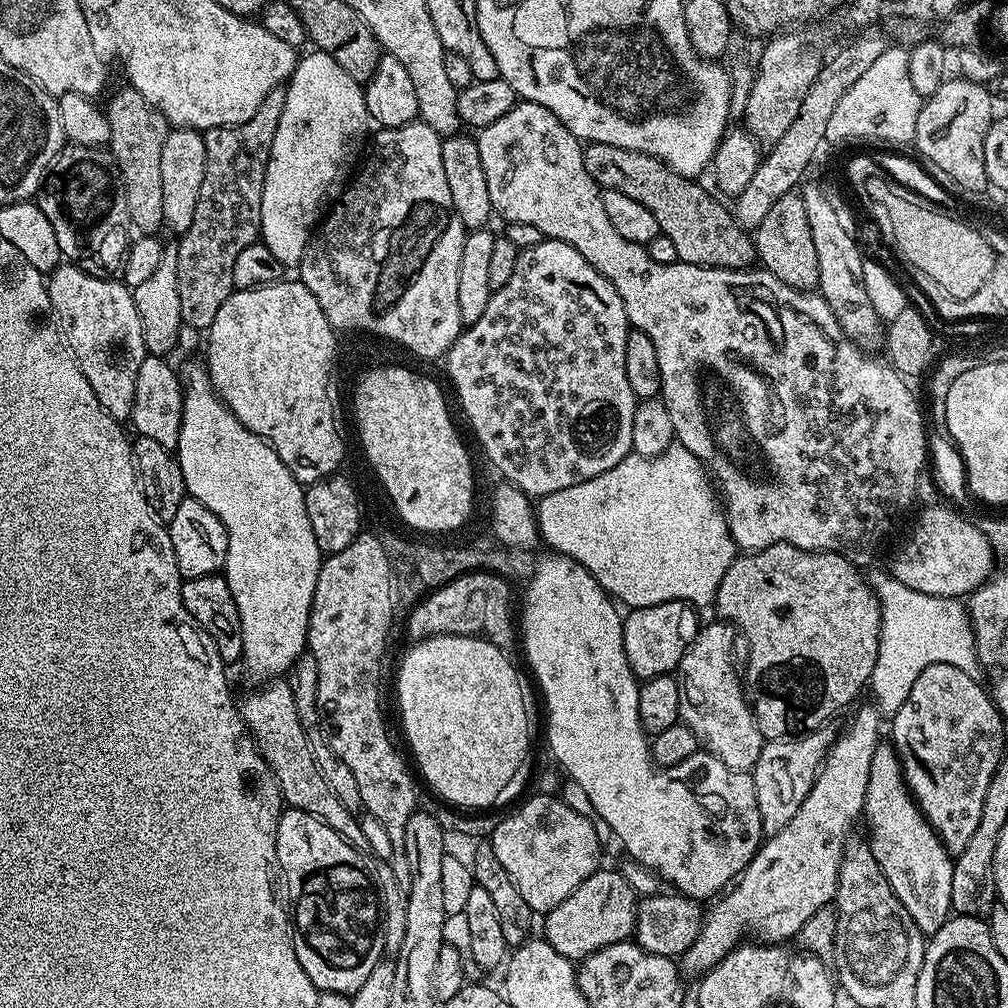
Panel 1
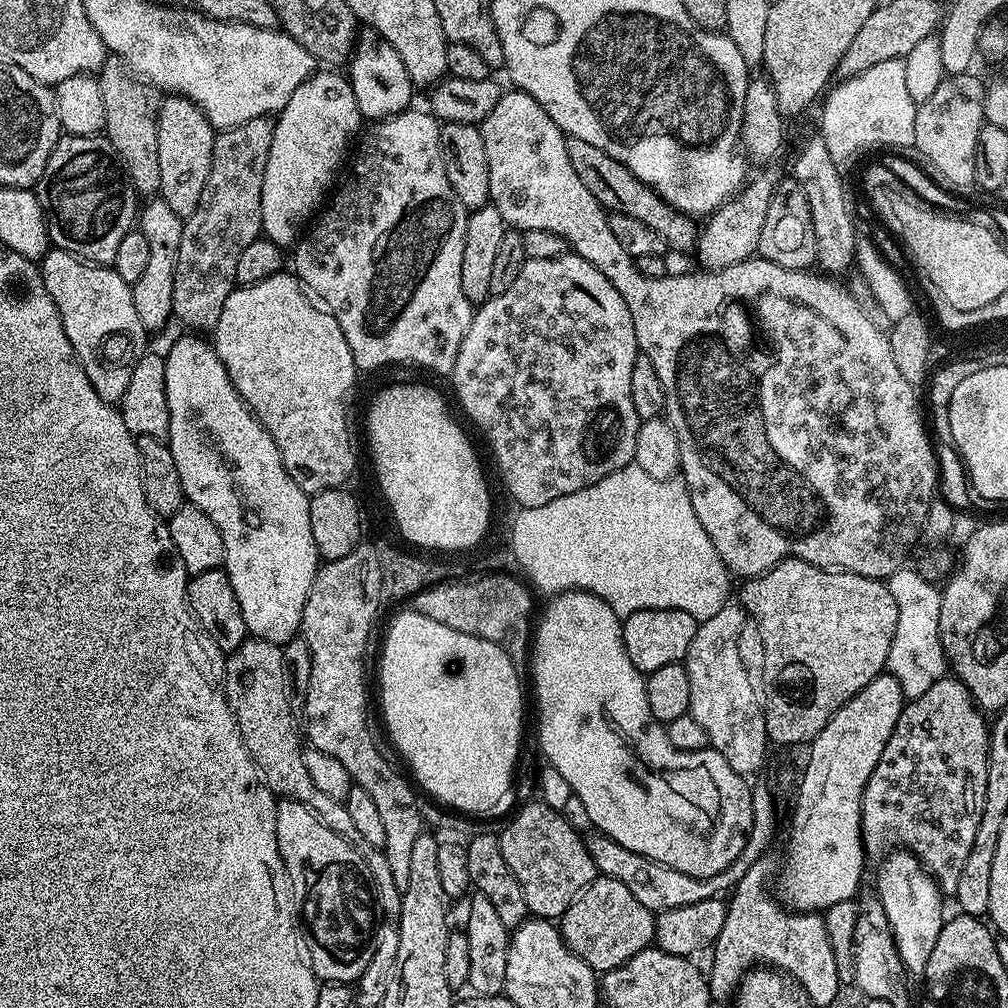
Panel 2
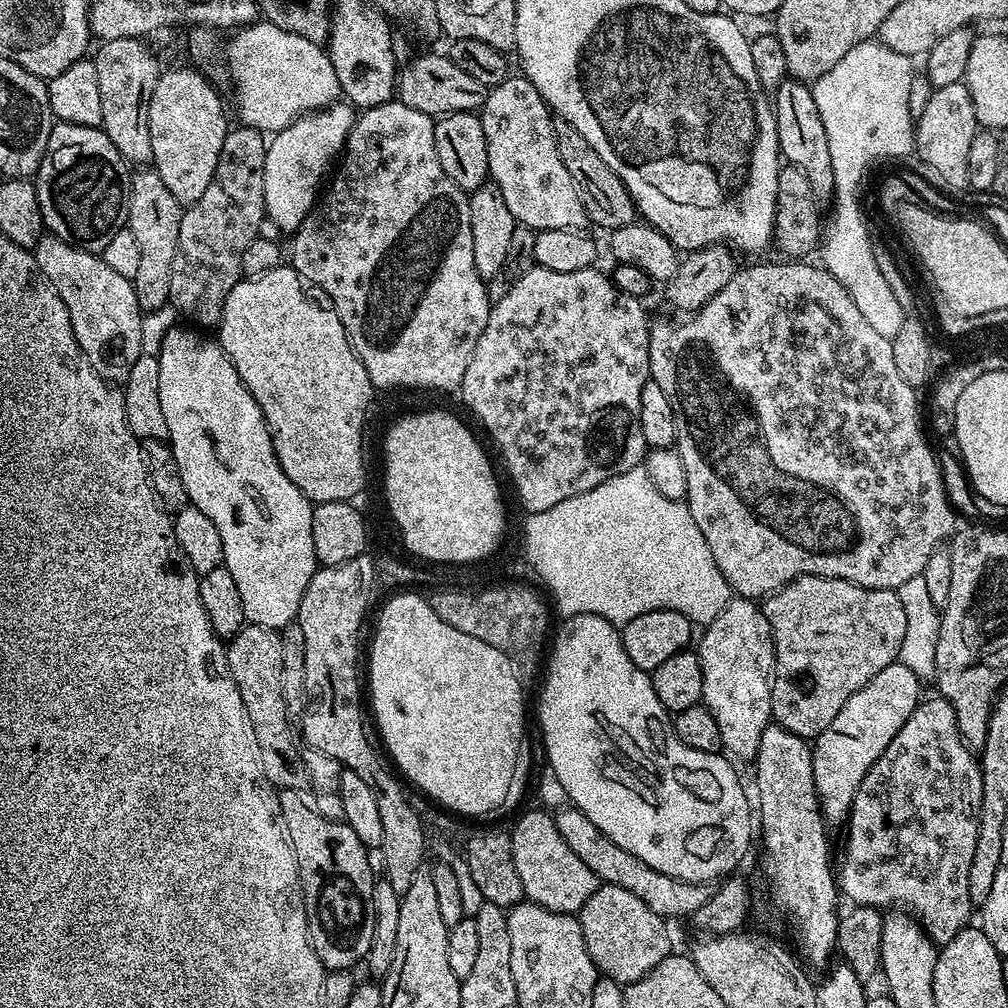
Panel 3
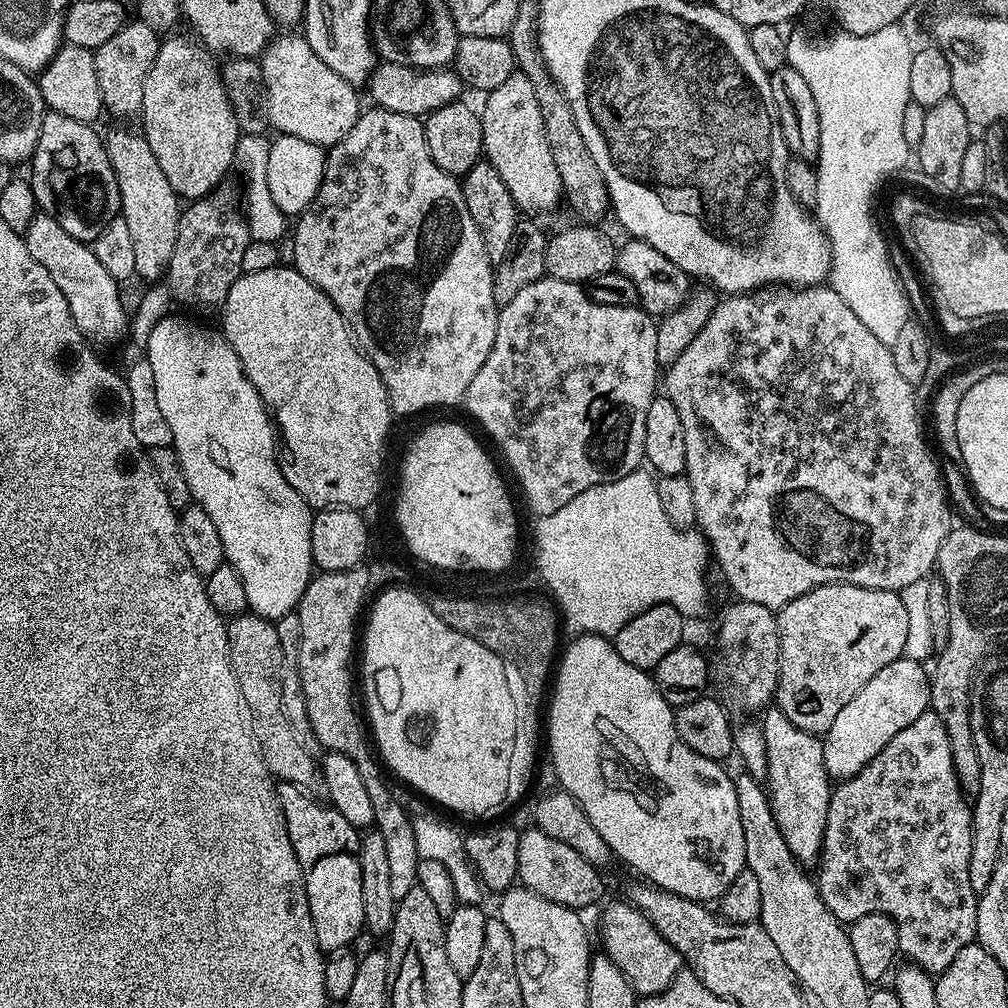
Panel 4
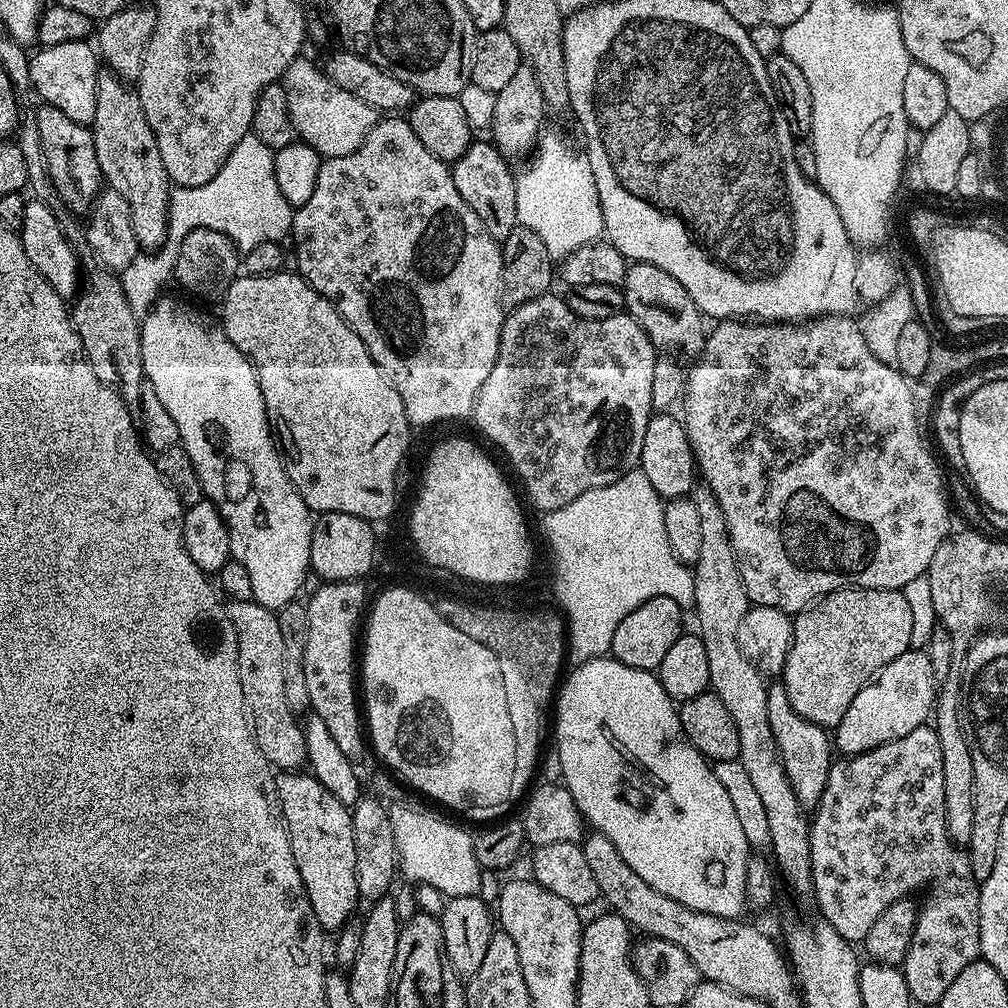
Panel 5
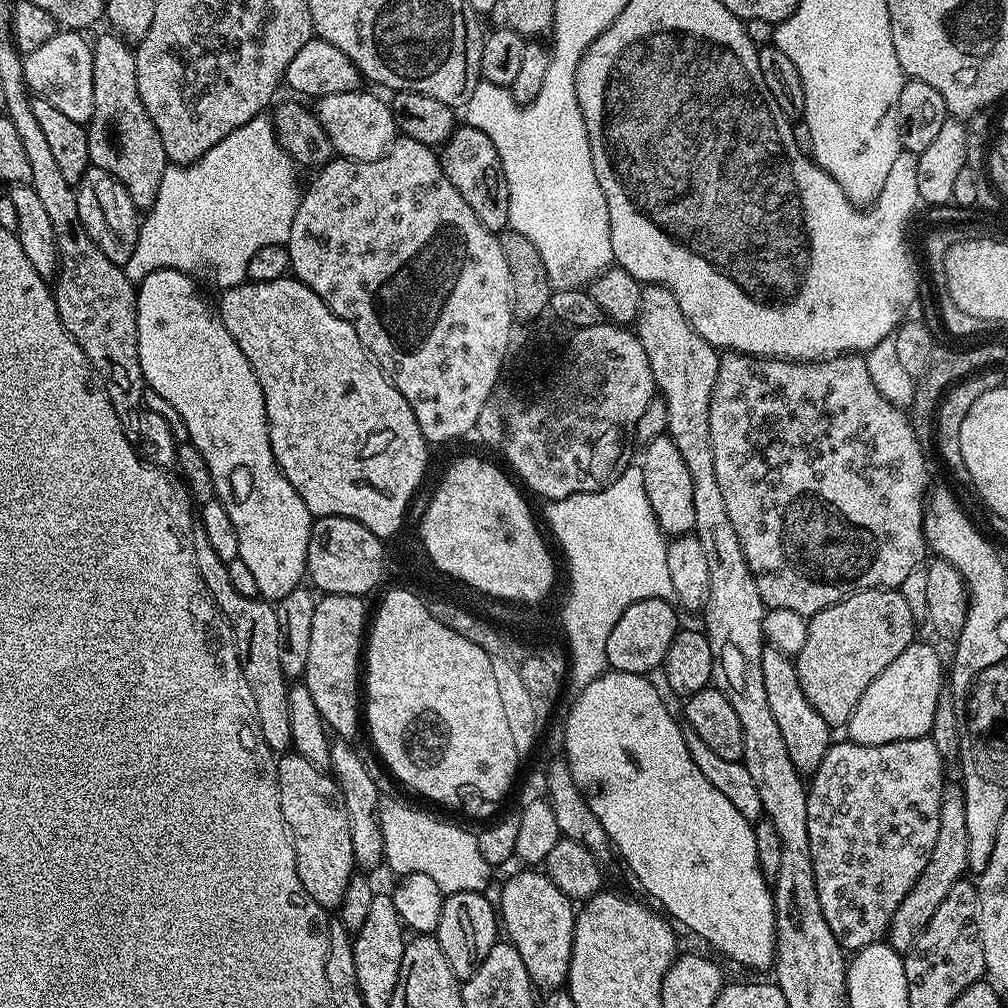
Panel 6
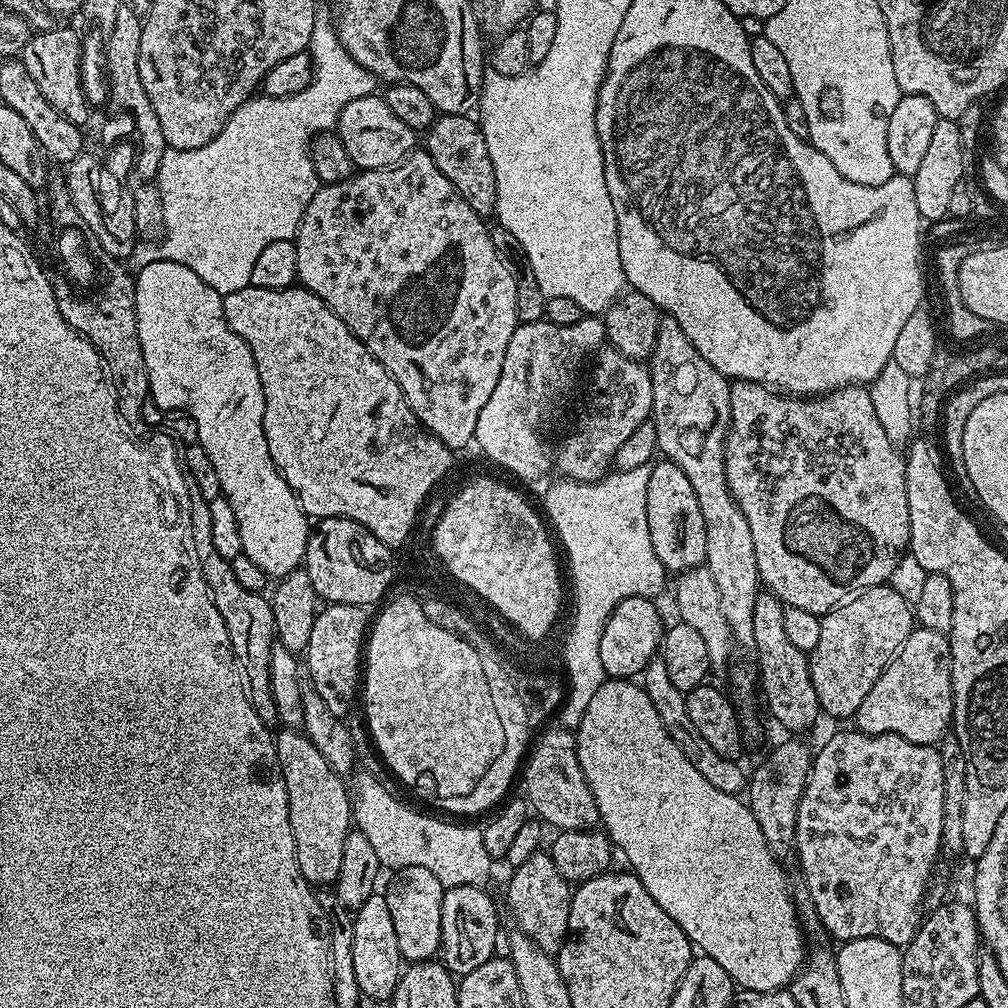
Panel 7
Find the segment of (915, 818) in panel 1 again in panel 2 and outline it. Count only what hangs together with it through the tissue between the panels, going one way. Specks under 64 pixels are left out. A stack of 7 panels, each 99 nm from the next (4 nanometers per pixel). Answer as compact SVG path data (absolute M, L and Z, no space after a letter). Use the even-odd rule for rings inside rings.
M892 852L882 861L876 880L877 899L883 906L887 922L895 938L896 949L905 971L916 976L923 975L931 951L938 942L938 935L944 928L946 913L942 908L944 894L940 885L928 873L915 853Z

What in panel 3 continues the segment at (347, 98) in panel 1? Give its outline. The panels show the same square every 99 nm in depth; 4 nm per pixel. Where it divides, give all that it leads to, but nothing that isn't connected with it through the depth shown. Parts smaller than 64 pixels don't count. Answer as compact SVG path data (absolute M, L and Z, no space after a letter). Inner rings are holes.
M337 102L317 107L315 112L297 116L293 124L275 133L267 141L264 211L267 219L272 220L274 226L280 228L281 233L297 232L308 213L312 211L334 161L344 151L344 143L348 141L353 123L352 105Z

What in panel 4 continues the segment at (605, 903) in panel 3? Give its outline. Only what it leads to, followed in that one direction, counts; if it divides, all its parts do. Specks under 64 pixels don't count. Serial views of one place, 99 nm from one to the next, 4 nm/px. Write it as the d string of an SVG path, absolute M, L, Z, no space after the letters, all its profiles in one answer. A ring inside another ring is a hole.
M627 902L612 904L601 914L600 940L604 943L603 955L609 956L614 966L626 974L637 997L653 996L666 990L682 971L678 950L674 950L674 946L670 946L670 942L658 934L658 930L639 908Z

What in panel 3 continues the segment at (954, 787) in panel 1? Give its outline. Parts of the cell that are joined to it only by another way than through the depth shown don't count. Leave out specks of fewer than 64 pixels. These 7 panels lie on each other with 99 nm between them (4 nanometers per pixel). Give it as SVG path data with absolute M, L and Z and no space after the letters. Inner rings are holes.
M936 694L933 700L921 699L914 714L906 718L894 742L886 746L882 758L870 766L846 821L848 837L844 840L844 861L838 864L838 888L856 906L881 910L906 906L936 946L943 946L954 934L969 927L974 911L970 898L970 862L978 842L982 774L980 761L958 734L954 706Z

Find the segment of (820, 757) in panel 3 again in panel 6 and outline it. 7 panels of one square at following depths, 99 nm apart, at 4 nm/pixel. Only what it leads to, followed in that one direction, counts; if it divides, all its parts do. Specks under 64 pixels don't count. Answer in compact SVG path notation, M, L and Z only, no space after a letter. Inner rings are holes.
M913 642L890 666L881 670L858 694L850 714L846 714L842 725L843 744L847 749L886 746L903 740L928 736L934 722L938 694L946 686L946 664L928 644Z

